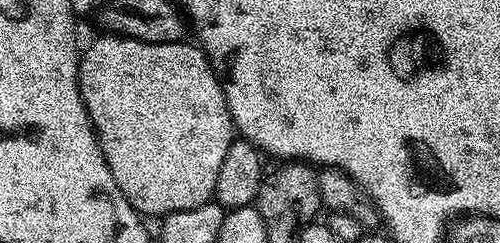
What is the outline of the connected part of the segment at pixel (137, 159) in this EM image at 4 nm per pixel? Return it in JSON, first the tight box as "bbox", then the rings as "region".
{"bbox":[78,33,236,217],"region":[[[102,33],[99,39],[90,43],[90,48],[81,52],[78,60],[78,84],[84,105],[90,114],[90,120],[94,126],[94,132],[98,134],[98,144],[104,153],[104,161],[108,161],[108,169],[112,169],[112,177],[116,177],[116,185],[120,185],[120,193],[134,206],[134,210],[143,217],[158,215],[165,217],[176,213],[180,209],[196,209],[196,205],[204,205],[214,199],[216,189],[216,173],[220,173],[220,164],[228,149],[236,138],[234,119],[230,116],[228,101],[226,100],[226,88],[223,80],[219,79],[214,68],[210,66],[210,59],[205,50],[193,42],[180,43],[149,43],[139,39],[129,39],[121,33]]]}

